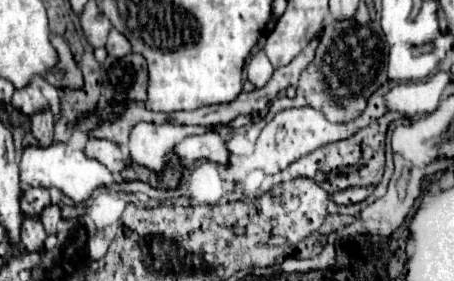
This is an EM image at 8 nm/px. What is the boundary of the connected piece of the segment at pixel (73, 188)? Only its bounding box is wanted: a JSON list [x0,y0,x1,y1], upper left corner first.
[20,142,114,202]

